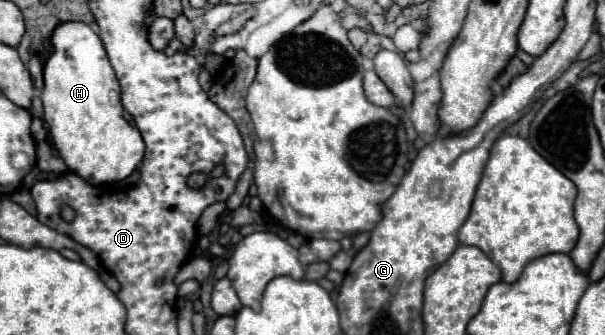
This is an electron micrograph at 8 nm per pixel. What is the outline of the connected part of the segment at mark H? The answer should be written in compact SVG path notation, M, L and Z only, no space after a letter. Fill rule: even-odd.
M64 21L54 27L50 43L54 51L44 63L41 101L60 159L94 185L126 179L144 157L144 141L122 109L120 85L98 33L88 23Z

